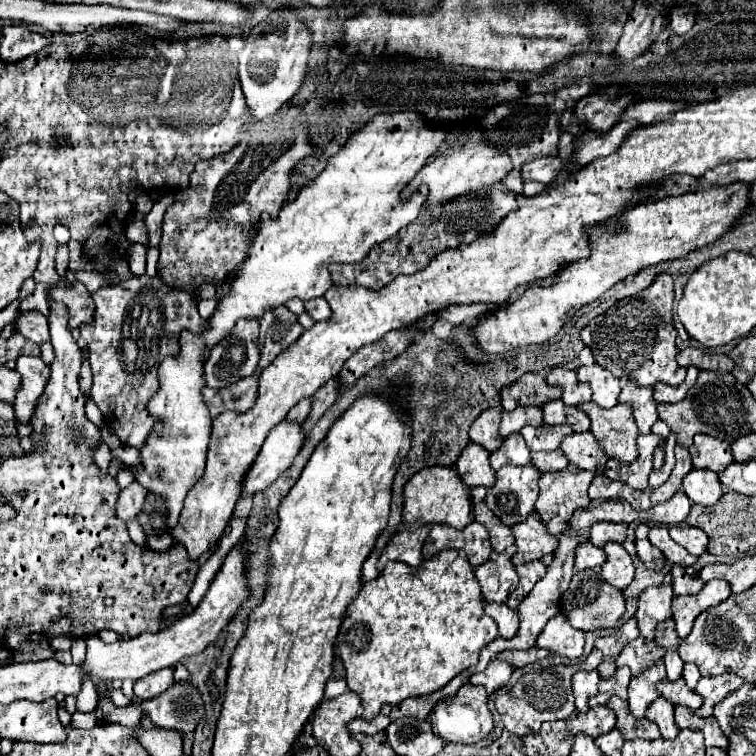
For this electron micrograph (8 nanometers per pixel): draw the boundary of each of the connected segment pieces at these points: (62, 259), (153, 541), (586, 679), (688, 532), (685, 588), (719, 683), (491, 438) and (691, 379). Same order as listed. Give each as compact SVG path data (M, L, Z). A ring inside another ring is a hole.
M59 245L57 247L57 273L61 277L67 271L67 263L69 263L69 249L67 249L67 245Z
M149 535L149 545L151 545L151 551L163 551L163 549L169 549L173 545L173 539L165 539L165 537L157 537L157 535Z
M577 671L573 675L573 693L579 711L589 709L587 699L597 695L597 683L599 683L599 671Z
M677 525L669 529L669 535L683 545L691 555L701 555L707 551L707 535L699 527L689 527L689 525Z
M673 565L671 573L673 573L673 589L675 589L675 595L691 595L691 593L699 593L701 587L705 585L699 577L689 575L687 569L685 569L683 565Z
M723 673L723 675L715 675L715 677L701 677L695 691L705 699L705 703L697 709L697 713L701 717L711 717L713 707L717 703L721 703L729 693L739 689L743 683L745 681L735 673Z
M501 407L483 411L469 429L471 441L485 447L489 453L499 449L499 445L503 443L503 437L499 435L499 421L501 421Z
M689 367L687 369L687 377L681 385L677 387L669 387L669 385L655 385L653 391L655 391L655 403L677 403L677 401L683 401L687 391L695 385L697 381L697 375L699 375L699 369L695 367Z

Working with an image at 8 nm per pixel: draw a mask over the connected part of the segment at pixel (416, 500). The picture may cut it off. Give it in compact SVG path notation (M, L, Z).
M425 467L415 473L405 485L405 507L403 523L409 531L415 531L423 525L451 525L455 529L465 529L473 521L471 513L471 489L463 485L453 467Z

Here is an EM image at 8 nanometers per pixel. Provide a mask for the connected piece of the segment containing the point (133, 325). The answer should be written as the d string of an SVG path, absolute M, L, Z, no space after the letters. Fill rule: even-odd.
M131 277L113 287L101 287L93 293L93 321L81 327L81 337L89 347L93 387L89 397L101 409L105 421L117 433L123 445L141 449L157 425L149 415L147 403L159 391L157 367L165 357L179 355L179 335L189 329L203 333L207 321L199 317L193 293L171 289L161 277Z

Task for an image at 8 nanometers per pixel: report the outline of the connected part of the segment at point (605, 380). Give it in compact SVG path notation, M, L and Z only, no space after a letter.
M599 365L581 367L577 371L577 377L579 377L579 381L591 383L593 401L597 405L601 405L601 407L615 407L617 405L617 397L621 393L619 379L613 377L611 373L607 373L607 369L603 369Z

